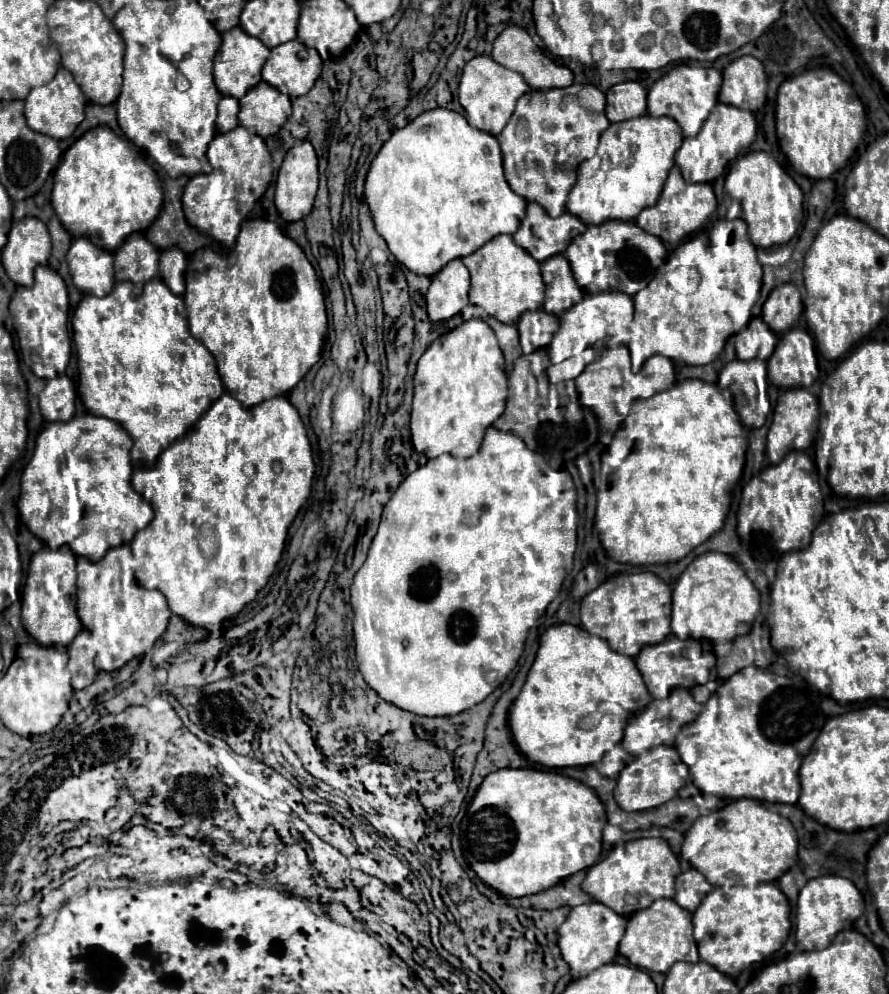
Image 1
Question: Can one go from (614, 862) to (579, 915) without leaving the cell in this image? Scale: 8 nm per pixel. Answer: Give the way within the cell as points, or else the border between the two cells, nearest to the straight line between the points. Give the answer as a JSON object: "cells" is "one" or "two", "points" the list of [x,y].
{"cells":"two","points":[[591,901],[601,902],[602,904],[608,906],[608,908],[612,908],[614,912],[617,912],[618,914],[621,914],[622,916],[628,918]]}

